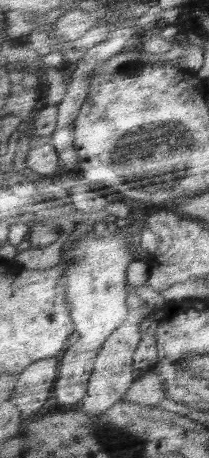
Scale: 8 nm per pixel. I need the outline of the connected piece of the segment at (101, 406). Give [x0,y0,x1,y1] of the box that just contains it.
[76,304,155,413]

